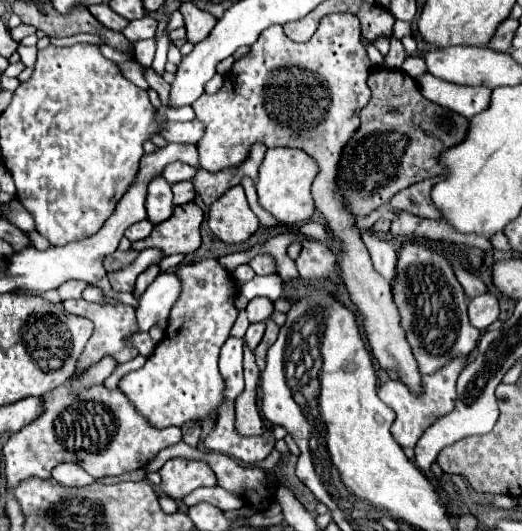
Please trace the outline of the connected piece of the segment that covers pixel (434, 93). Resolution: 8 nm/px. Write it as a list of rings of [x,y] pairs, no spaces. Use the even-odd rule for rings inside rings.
[[[429,72],[421,74],[417,82],[425,98],[437,102],[439,106],[445,106],[447,110],[455,110],[455,114],[461,114],[465,118],[483,112],[491,100],[491,90],[485,86],[457,86],[439,80]]]

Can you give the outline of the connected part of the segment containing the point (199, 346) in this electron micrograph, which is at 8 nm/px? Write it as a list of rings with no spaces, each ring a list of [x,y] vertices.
[[[215,258],[181,264],[175,268],[175,274],[181,278],[181,294],[167,318],[167,338],[163,338],[155,352],[147,356],[143,368],[125,374],[119,380],[119,390],[155,428],[183,426],[185,422],[207,414],[205,418],[199,418],[199,422],[205,422],[209,412],[219,408],[225,382],[221,380],[217,358],[225,344],[225,332],[231,330],[237,318],[237,308],[233,306],[237,282]]]

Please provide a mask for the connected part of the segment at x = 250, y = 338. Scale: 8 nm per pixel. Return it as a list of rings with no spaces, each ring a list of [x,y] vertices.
[[[257,322],[257,324],[249,324],[247,328],[247,334],[245,334],[245,342],[251,350],[255,350],[255,346],[261,342],[263,338],[263,332],[265,332],[265,322]]]

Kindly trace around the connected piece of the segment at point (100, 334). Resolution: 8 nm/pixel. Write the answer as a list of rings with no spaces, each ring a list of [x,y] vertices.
[[[81,298],[81,300],[65,300],[63,306],[65,306],[67,312],[77,314],[77,316],[85,316],[85,318],[89,318],[89,320],[95,324],[95,332],[93,332],[93,336],[89,338],[89,342],[87,342],[87,346],[85,346],[85,350],[83,350],[79,362],[77,362],[77,370],[83,370],[85,366],[89,366],[89,364],[101,360],[101,358],[107,356],[107,354],[111,354],[119,364],[121,364],[121,362],[127,362],[127,360],[133,360],[133,358],[139,354],[135,348],[131,348],[131,346],[127,346],[127,344],[123,342],[125,336],[137,332],[135,308],[125,306],[125,304],[117,304],[117,306],[107,304],[107,306],[101,306],[101,304],[85,302],[83,298]]]

